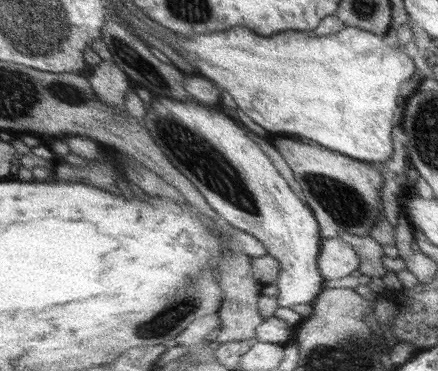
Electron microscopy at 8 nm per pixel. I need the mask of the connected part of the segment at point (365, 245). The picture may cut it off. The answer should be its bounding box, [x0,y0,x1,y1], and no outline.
[339,231,388,278]

